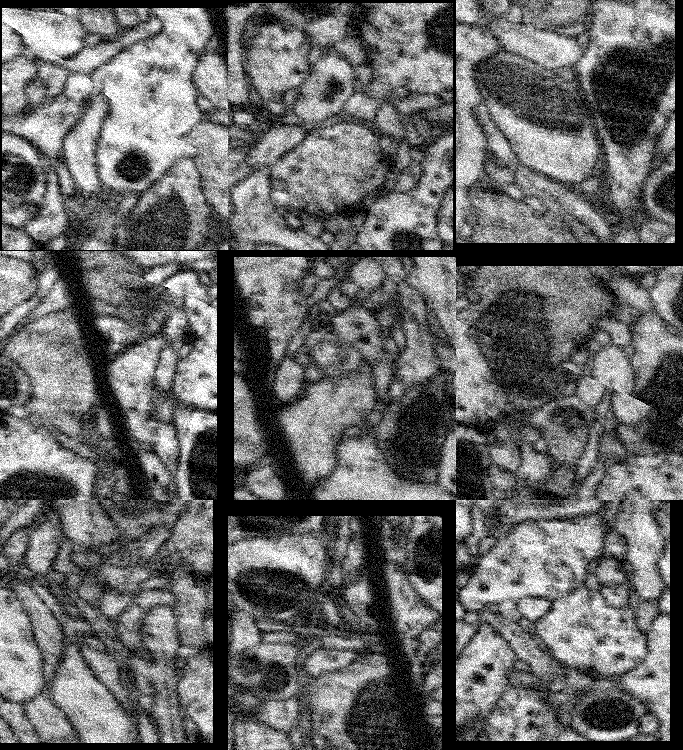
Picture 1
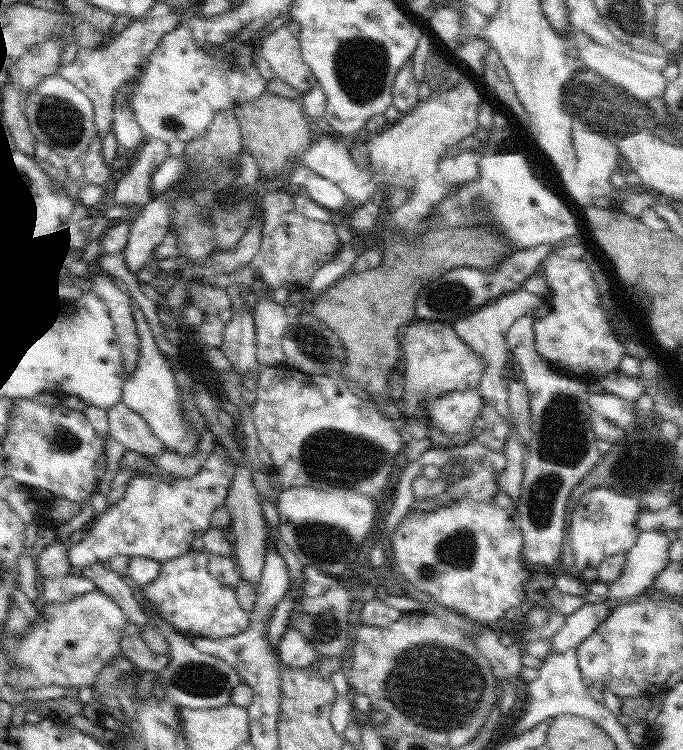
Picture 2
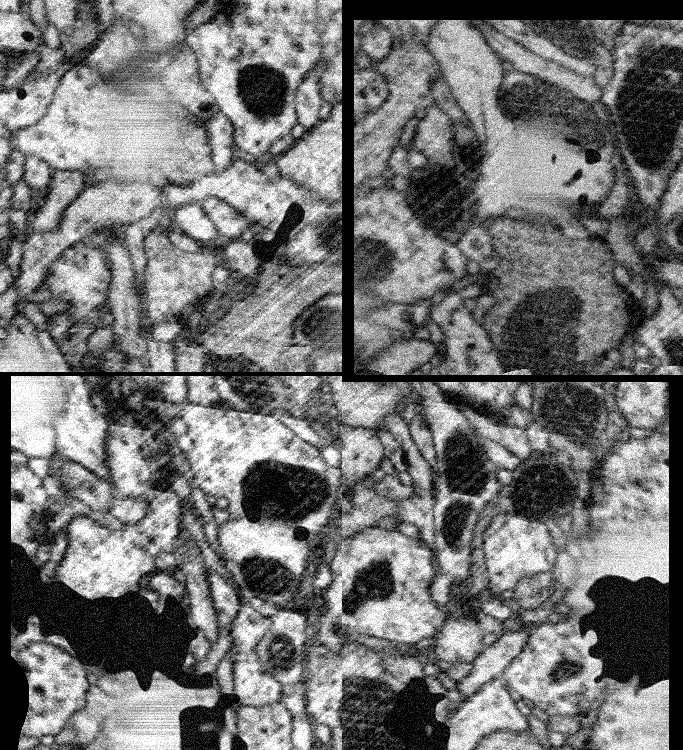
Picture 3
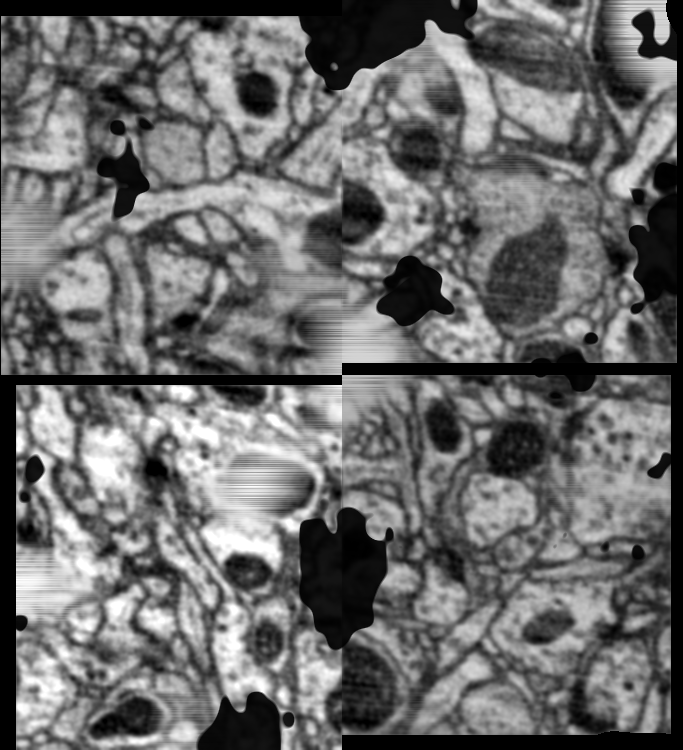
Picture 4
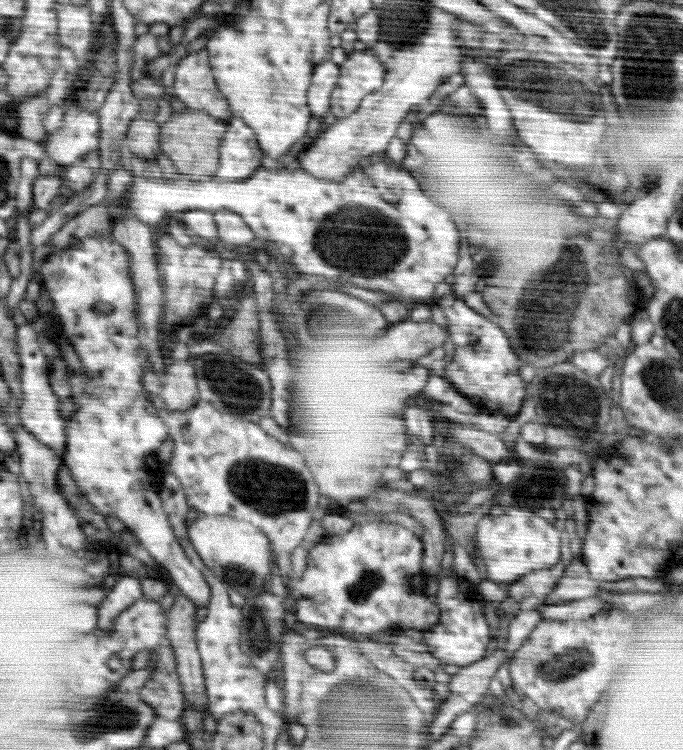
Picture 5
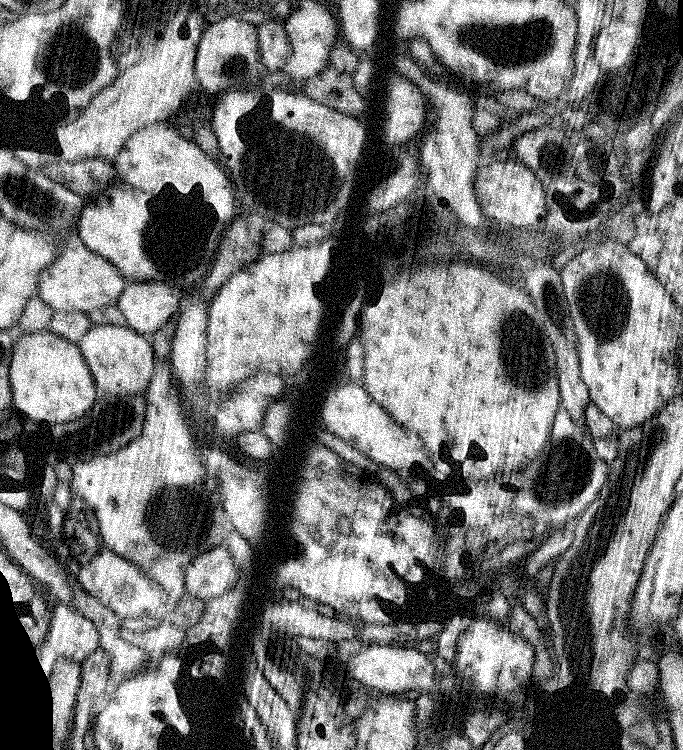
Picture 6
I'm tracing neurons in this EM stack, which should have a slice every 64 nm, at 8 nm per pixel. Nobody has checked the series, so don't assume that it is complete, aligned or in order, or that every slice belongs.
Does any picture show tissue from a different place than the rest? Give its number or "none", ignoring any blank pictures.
6

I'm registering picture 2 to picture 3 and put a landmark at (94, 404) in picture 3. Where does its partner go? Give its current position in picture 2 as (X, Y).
(162, 357)

